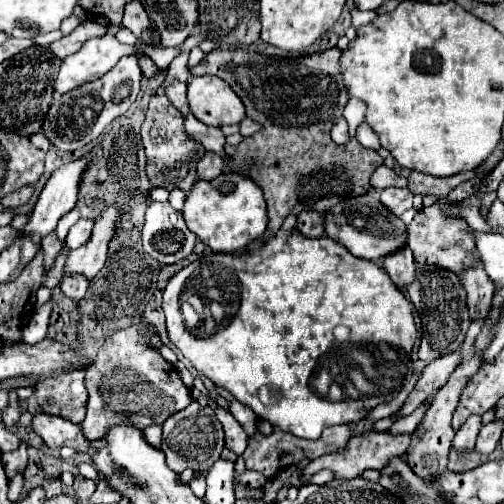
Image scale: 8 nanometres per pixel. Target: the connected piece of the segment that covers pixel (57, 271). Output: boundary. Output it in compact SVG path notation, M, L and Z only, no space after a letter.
M64 245L62 251L55 260L54 266L51 269L46 270L41 283L42 286L46 286L49 289L53 289L59 285L62 279L64 264L66 262L69 252L70 250L66 247L66 245Z

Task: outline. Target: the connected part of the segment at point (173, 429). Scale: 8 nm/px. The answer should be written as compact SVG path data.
M192 400L188 408L176 412L164 422L162 452L166 454L166 464L174 472L182 472L186 468L204 472L220 458L222 448L224 448L224 430L210 406L202 408L196 400Z

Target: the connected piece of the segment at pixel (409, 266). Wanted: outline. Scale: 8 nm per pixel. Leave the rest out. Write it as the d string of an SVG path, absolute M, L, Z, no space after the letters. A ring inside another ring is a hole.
M402 248L402 252L394 252L394 256L386 256L380 260L380 266L388 272L388 276L392 278L392 282L396 286L406 286L410 284L410 280L414 280L414 258L410 248Z

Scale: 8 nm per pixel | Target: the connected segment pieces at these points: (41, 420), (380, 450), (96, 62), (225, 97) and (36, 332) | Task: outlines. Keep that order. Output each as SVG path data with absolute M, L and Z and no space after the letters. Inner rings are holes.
M38 412L32 418L32 430L44 440L50 450L60 450L62 446L70 446L78 452L88 450L88 442L82 434L82 428L66 418Z
M364 432L364 434L356 434L354 438L350 438L350 442L346 444L346 448L342 450L336 450L336 452L330 452L330 454L324 454L316 460L312 460L300 474L300 480L306 484L310 482L310 478L320 472L320 470L332 470L336 478L356 478L360 476L364 470L368 468L374 468L374 470L380 470L388 464L390 458L394 456L402 456L406 452L406 448L410 446L410 436L404 434L404 436L392 436L388 432Z
M110 34L90 38L76 54L70 54L66 60L62 60L54 90L58 94L64 94L68 90L74 90L86 82L104 76L112 66L116 66L116 62L122 56L130 54L132 50L134 48L120 44Z
M218 76L192 78L188 82L188 104L194 116L208 126L240 124L246 118L242 100Z
M52 298L44 304L36 304L32 316L28 318L28 322L22 328L22 342L24 344L38 344L40 340L46 338L50 314L52 314Z

